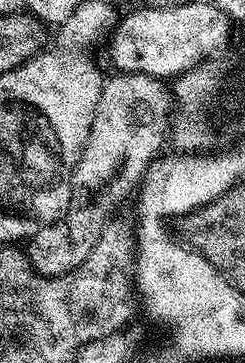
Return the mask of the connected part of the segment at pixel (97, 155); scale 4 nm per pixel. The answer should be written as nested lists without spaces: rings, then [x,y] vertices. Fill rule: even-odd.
[[[119,72],[114,75],[108,75],[103,81],[89,138],[71,175],[71,205],[56,224],[37,230],[37,234],[26,241],[27,260],[41,276],[64,276],[89,258],[89,250],[93,250],[103,233],[108,231],[107,219],[114,214],[115,204],[121,203],[130,192],[132,195],[138,189],[143,173],[152,161],[152,153],[161,152],[168,139],[169,125],[173,120],[172,89],[160,77],[146,76],[144,72]]]

